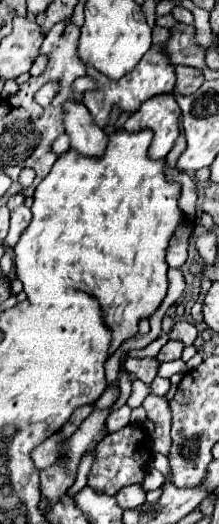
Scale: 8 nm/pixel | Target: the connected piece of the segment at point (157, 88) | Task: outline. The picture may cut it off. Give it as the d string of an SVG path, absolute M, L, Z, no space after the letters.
M155 26L153 28L153 46L149 52L145 52L145 56L141 58L141 62L137 64L137 68L129 74L125 74L119 80L109 80L105 78L105 74L101 74L99 70L93 70L91 66L87 66L87 76L91 80L95 80L95 88L87 90L83 94L83 104L89 108L89 112L93 114L95 122L103 128L107 124L107 116L111 112L113 104L119 104L121 110L129 110L135 112L137 106L141 106L147 98L151 98L153 94L163 94L163 92L173 92L175 86L175 66L169 66L169 60L165 58L165 54L161 54L161 46L167 42L169 38L169 28L161 28Z

